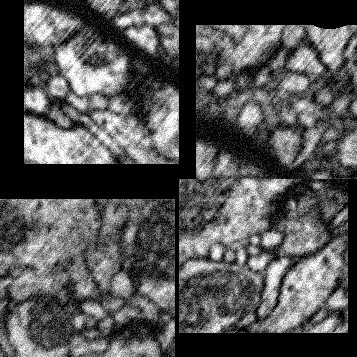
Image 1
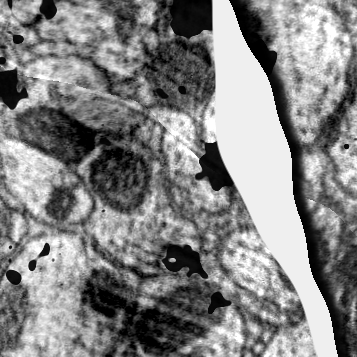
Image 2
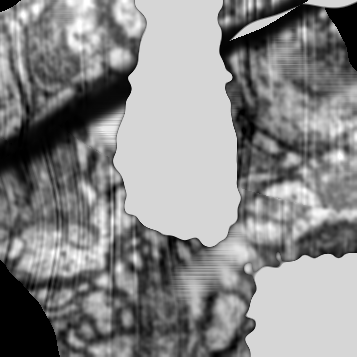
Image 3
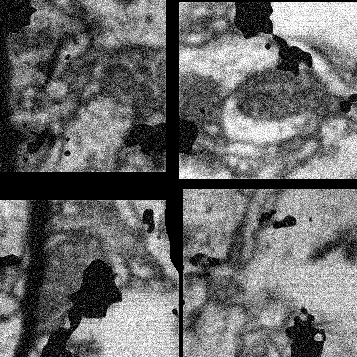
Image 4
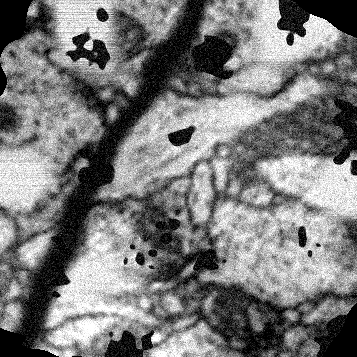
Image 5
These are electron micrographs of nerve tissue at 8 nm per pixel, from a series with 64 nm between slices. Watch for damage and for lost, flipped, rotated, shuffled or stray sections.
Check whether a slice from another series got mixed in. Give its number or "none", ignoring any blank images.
2

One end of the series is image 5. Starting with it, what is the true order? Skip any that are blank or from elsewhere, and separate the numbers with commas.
5, 4, 3, 1

